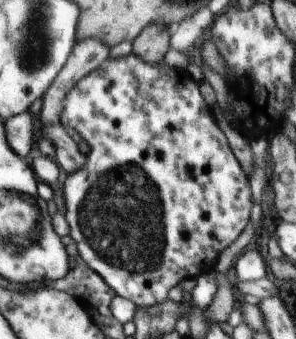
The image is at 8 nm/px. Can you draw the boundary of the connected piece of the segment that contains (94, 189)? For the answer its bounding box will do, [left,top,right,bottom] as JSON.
[59,52,255,309]

